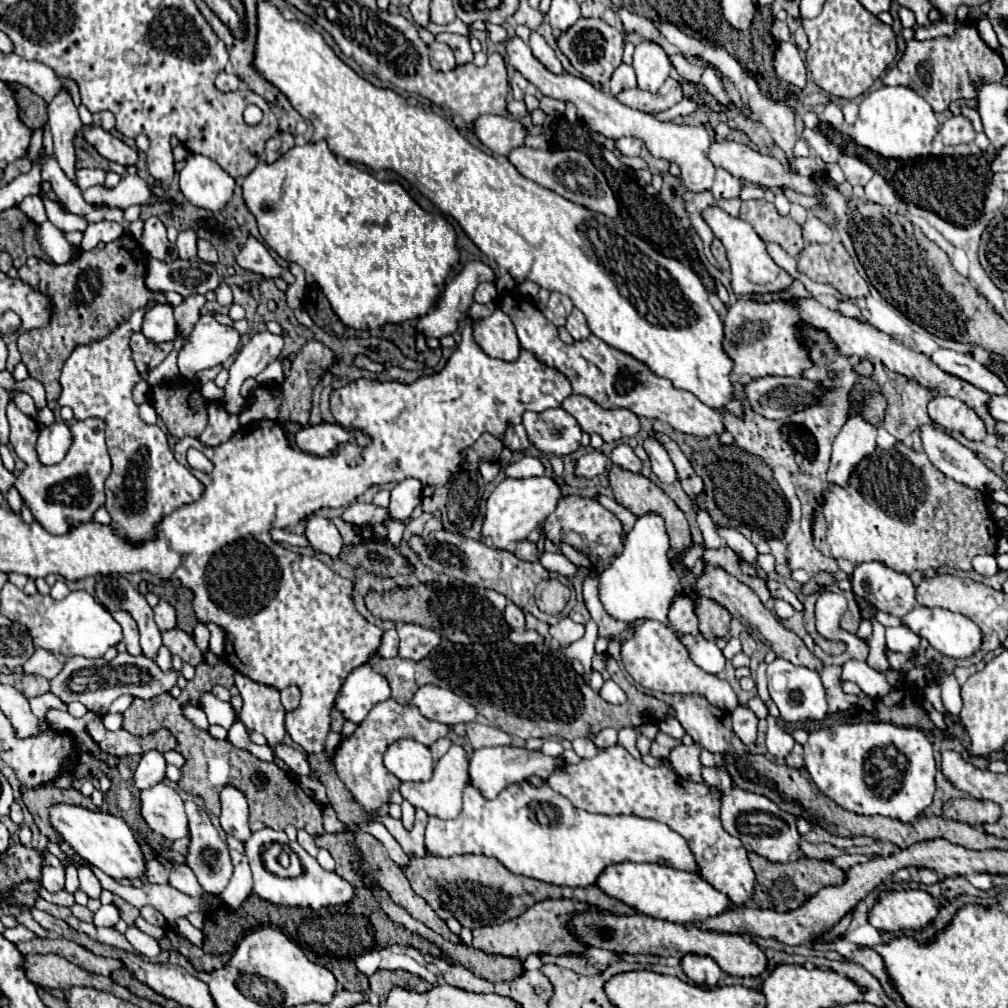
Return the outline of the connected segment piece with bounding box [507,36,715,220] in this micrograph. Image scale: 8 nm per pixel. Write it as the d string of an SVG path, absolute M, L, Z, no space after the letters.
M517 36L507 40L507 58L509 58L509 64L523 74L523 78L527 78L533 86L537 86L543 92L543 96L563 100L563 102L573 102L577 106L577 116L579 116L581 124L587 126L589 130L601 132L603 136L607 136L611 140L617 140L617 138L623 138L623 136L639 138L655 158L677 164L681 170L678 179L676 177L663 177L659 198L675 214L678 220L685 220L687 214L681 195L674 195L676 187L680 191L695 193L711 190L713 176L715 176L715 164L709 158L711 138L709 138L709 134L703 126L685 126L685 124L679 126L675 122L661 122L647 112L633 110L633 108L621 104L613 94L609 94L609 96L603 94L601 90L593 88L583 78L577 78L569 72L553 74L533 56L531 48Z

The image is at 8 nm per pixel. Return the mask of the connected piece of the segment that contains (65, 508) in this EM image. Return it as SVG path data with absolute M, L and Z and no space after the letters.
M13 402L7 406L7 418L11 426L11 444L16 455L26 467L15 480L23 502L29 506L33 518L51 534L67 534L81 522L89 522L99 506L105 504L103 484L111 472L111 460L105 446L105 422L101 418L87 418L71 424L73 444L65 456L55 466L39 466L35 449L39 428L31 417L25 416Z

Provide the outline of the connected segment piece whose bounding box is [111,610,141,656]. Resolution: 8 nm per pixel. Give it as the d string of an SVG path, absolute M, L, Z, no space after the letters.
M117 610L117 612L111 612L111 616L119 622L119 626L123 628L123 642L127 646L127 652L133 654L133 656L139 656L141 654L141 646L139 646L139 632L137 632L137 624L135 620L131 618L131 614L123 612L123 610Z

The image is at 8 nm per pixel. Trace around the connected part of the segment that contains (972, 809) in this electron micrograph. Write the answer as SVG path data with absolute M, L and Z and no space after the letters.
M957 798L943 804L943 818L957 820L969 826L995 824L1001 818L1001 808L995 802L975 802L975 798Z

